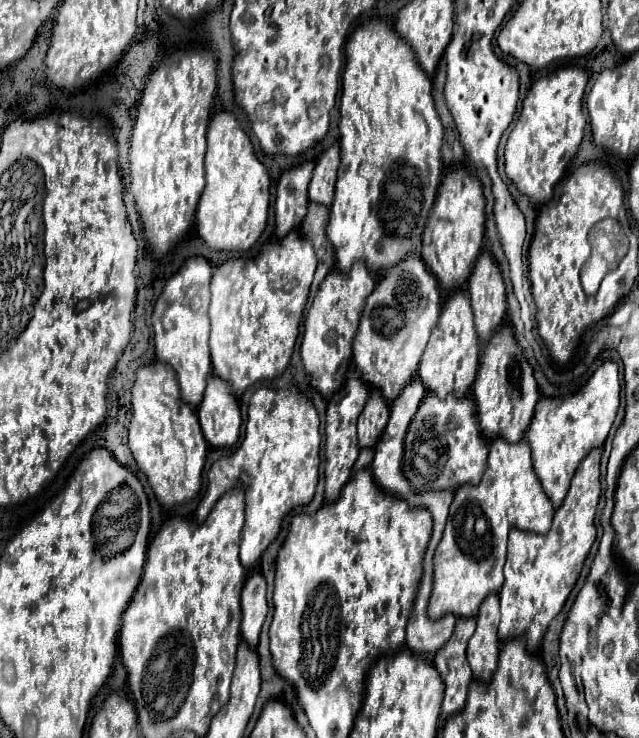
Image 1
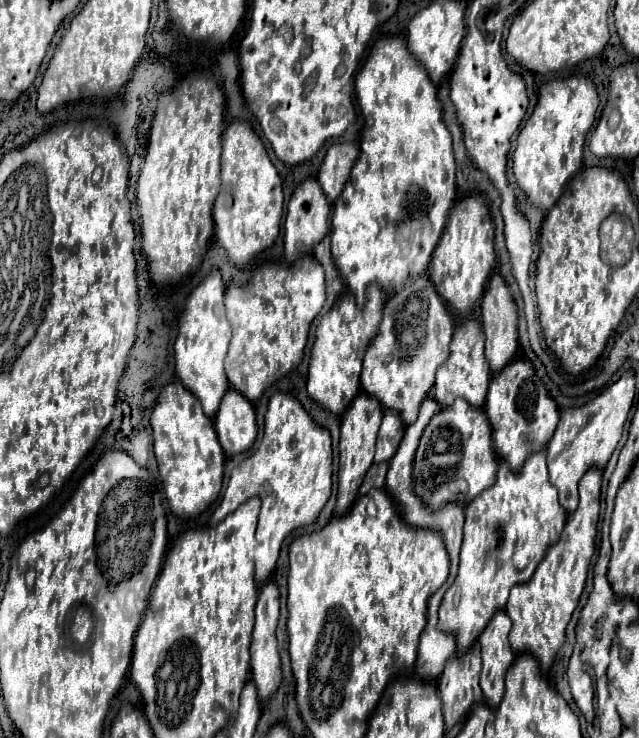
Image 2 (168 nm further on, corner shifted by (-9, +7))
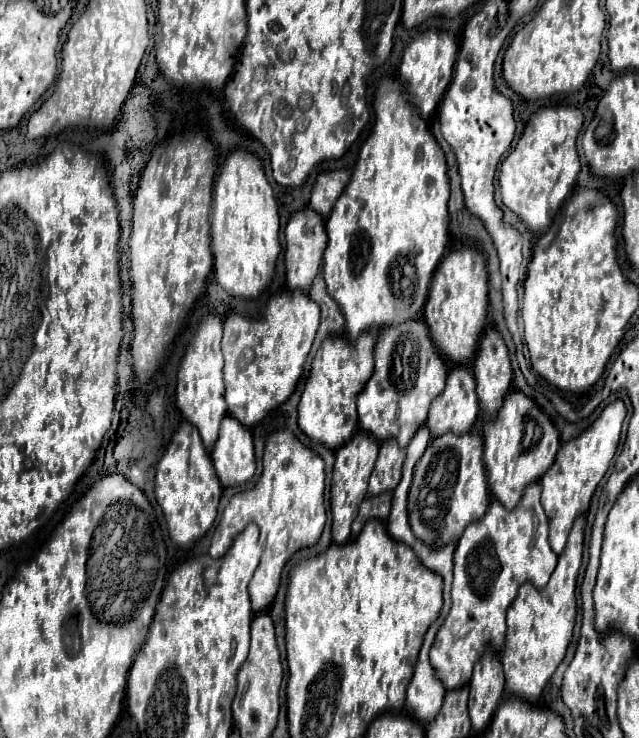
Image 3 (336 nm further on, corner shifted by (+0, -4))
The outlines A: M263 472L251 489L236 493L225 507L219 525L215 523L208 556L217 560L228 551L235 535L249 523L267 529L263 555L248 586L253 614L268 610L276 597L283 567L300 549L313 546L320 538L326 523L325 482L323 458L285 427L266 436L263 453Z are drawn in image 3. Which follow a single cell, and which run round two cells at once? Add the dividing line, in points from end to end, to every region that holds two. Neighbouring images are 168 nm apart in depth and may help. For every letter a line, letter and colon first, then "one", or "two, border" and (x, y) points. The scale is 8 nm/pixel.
A: one

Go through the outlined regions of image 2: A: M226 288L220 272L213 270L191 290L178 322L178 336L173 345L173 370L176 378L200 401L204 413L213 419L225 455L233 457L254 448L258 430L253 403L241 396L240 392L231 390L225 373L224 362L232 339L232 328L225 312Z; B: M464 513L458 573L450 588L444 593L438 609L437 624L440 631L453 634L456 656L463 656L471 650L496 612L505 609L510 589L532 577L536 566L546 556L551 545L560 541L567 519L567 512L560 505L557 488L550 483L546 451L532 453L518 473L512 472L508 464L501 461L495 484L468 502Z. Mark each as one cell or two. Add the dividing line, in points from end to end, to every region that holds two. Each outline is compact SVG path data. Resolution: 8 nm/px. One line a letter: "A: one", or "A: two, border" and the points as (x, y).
A: two, border (230, 388), (221, 397), (214, 419)
B: one

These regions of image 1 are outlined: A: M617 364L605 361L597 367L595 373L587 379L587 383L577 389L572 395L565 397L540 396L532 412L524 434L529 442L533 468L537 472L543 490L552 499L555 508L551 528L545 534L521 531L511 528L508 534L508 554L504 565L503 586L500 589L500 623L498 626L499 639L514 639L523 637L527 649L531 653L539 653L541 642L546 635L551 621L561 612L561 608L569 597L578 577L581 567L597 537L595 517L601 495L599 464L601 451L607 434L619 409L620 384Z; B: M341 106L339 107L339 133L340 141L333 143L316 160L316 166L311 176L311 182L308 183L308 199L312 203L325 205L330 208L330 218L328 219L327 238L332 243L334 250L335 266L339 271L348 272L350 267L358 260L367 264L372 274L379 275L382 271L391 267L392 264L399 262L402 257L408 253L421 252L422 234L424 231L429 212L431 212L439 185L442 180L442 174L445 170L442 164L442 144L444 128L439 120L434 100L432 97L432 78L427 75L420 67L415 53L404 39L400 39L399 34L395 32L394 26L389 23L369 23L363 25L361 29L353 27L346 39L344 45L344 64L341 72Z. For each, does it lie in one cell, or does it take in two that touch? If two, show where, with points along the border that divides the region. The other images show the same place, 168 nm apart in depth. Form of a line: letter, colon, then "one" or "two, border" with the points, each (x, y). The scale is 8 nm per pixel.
A: two, border (600, 448), (595, 446), (577, 465), (568, 490), (556, 508)
B: two, border (339, 141), (339, 163), (335, 175), (333, 200), (330, 207)

